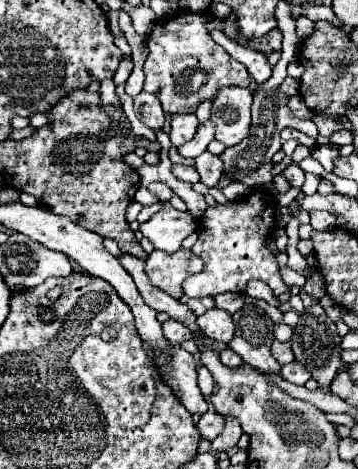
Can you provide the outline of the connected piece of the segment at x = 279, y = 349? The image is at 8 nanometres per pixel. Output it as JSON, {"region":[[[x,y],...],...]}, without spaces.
{"region":[[[272,341],[272,347],[270,347],[270,353],[280,361],[280,365],[288,365],[294,361],[294,355],[292,355],[292,349],[290,349],[290,341],[286,343],[280,343],[280,341]]]}

